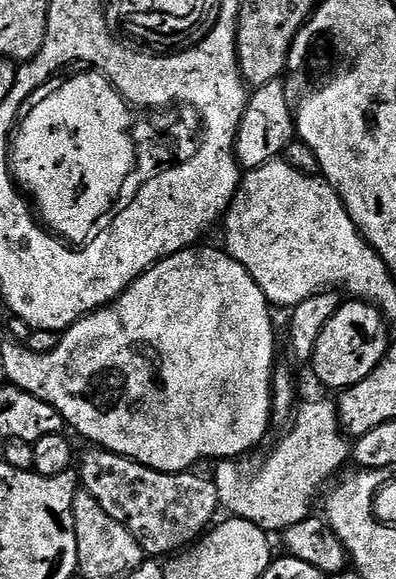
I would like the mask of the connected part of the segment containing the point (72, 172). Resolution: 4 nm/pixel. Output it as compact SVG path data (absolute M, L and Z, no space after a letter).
M76 58L72 62L58 64L58 68L50 67L42 80L56 70L69 70L70 81L61 88L58 95L41 103L38 112L26 120L16 141L16 171L21 185L35 195L36 203L40 205L40 214L44 214L45 220L52 225L46 226L44 234L54 236L57 230L63 232L69 240L82 240L82 216L105 213L108 198L116 191L118 180L131 173L133 153L128 144L122 96L117 92L110 72L90 60Z

